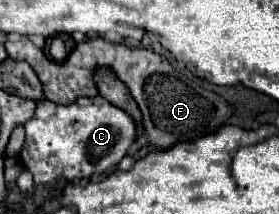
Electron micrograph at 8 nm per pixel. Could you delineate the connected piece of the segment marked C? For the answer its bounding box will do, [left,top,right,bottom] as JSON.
[20,96,136,186]

